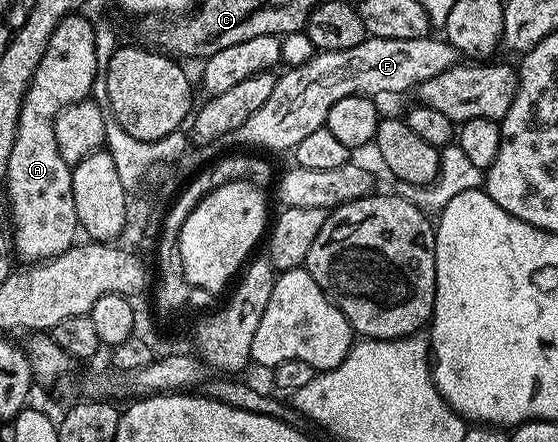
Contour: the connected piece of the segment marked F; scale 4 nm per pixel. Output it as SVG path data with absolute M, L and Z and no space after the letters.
M434 35L417 39L368 36L357 47L349 47L345 51L316 52L306 63L288 68L287 74L276 80L273 95L269 95L269 99L265 99L265 103L261 103L261 107L257 107L257 111L253 111L253 115L249 115L249 119L234 130L233 137L243 144L240 146L255 151L293 151L305 135L326 126L329 107L333 107L337 99L414 90L424 81L452 68L460 57L446 39L439 38L438 41Z

